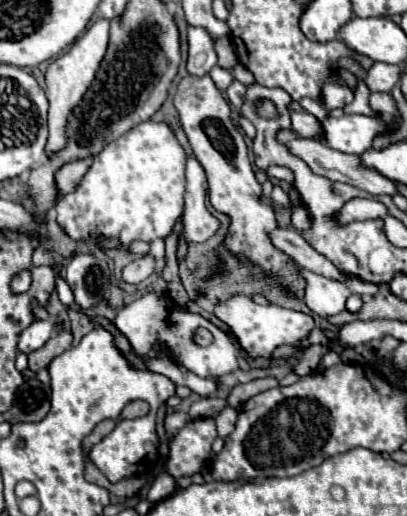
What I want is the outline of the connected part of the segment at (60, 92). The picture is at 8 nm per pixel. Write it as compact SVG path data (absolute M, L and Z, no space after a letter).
M98 19L92 23L90 29L86 29L84 35L74 41L74 45L58 59L54 59L48 69L46 69L46 89L48 89L48 101L50 101L50 111L48 111L48 127L50 127L50 137L46 143L46 153L52 155L60 149L66 147L66 123L72 113L72 109L82 101L84 93L88 91L90 83L94 81L96 69L100 61L104 59L106 47L108 47L108 19Z

